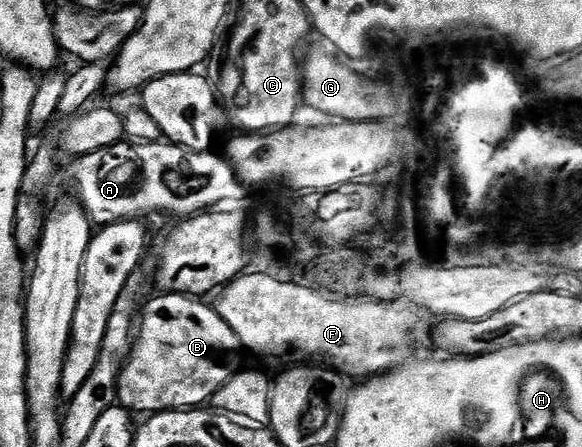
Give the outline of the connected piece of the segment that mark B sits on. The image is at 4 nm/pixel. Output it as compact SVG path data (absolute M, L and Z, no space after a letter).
M162 293L157 296L154 298L151 296L142 306L140 320L136 326L134 348L130 350L130 357L127 359L125 367L122 368L122 374L118 380L117 404L124 409L129 409L131 414L134 415L139 415L138 413L142 413L141 415L167 413L170 409L197 409L213 402L216 391L220 391L220 387L224 387L224 383L228 383L228 379L234 376L239 368L238 353L241 354L243 352L243 347L236 335L236 331L232 331L232 327L228 327L228 323L224 323L224 319L220 319L218 310L213 304L205 305L207 303L205 300L187 297L185 293Z

